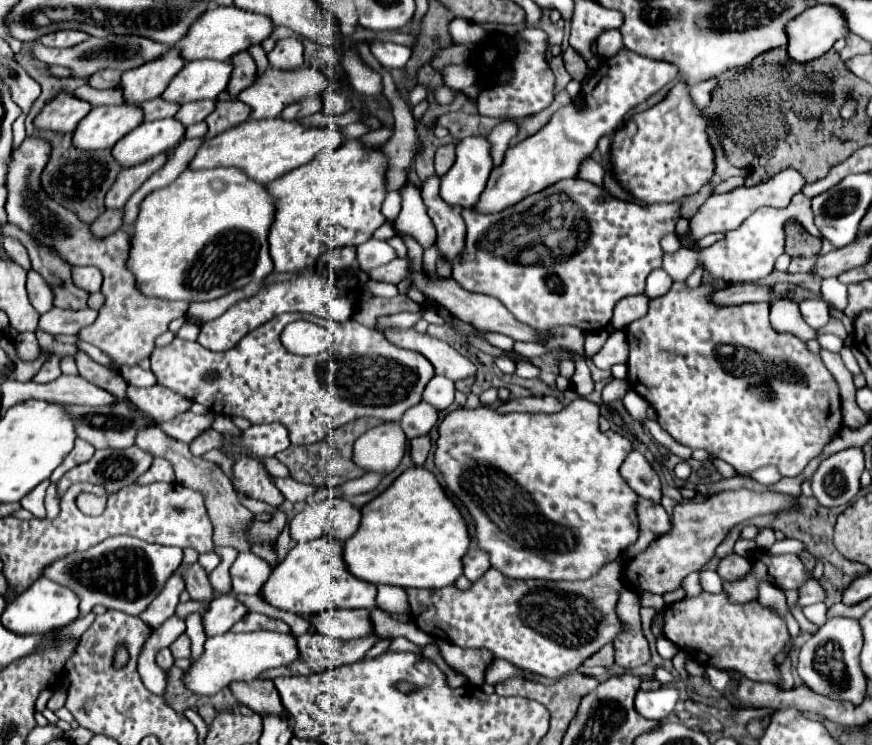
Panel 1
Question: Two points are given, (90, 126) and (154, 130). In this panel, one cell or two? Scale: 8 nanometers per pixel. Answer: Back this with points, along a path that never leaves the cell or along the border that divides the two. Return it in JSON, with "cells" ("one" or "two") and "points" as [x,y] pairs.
{"cells":"two","points":[[112,149],[117,144],[117,141],[120,141],[125,135],[131,133],[133,129],[139,127],[141,123],[144,123],[144,120]]}

